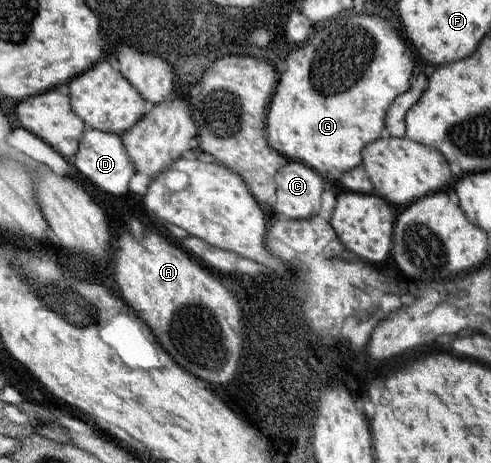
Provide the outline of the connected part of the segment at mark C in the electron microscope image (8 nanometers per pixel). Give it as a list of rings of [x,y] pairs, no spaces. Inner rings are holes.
[[[287,160],[275,171],[275,194],[269,204],[281,218],[306,219],[319,212],[324,176],[303,163]]]

